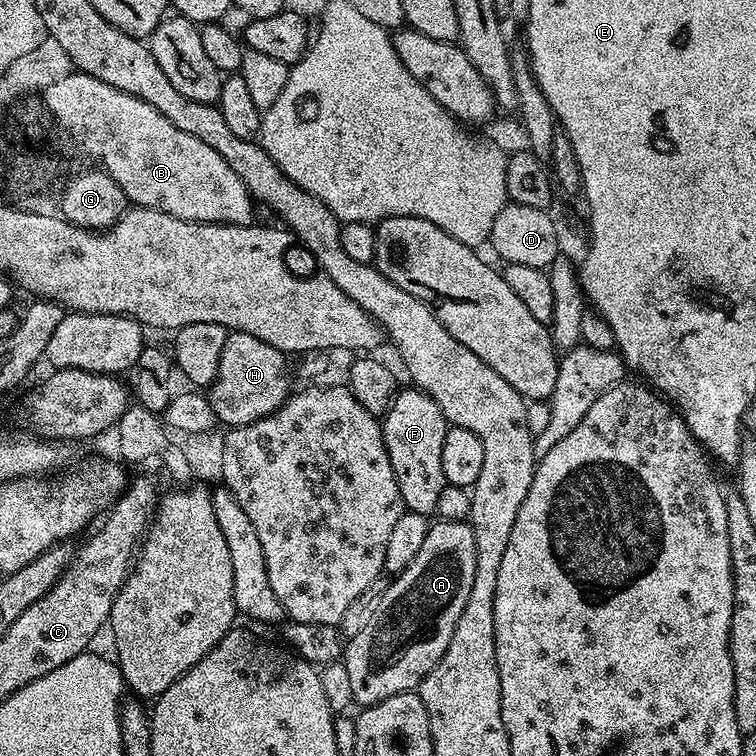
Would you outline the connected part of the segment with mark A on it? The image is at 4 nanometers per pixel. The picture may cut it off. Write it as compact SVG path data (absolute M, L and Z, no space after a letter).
M441 519L438 524L424 536L424 541L420 544L420 549L416 552L416 557L405 566L400 572L400 577L393 579L388 585L385 593L382 594L377 602L377 610L374 616L369 620L363 621L359 625L360 628L352 636L352 641L347 641L346 647L342 652L342 663L346 666L346 674L350 674L350 690L352 691L352 699L357 705L367 706L377 704L386 698L390 698L394 694L402 694L419 689L420 684L426 678L426 674L430 674L430 670L434 670L434 666L442 658L442 654L446 654L446 646L450 646L450 637L454 635L454 626L458 622L458 617L462 614L462 609L466 606L466 597L470 594L470 586L474 582L474 566L478 562L478 550L474 544L474 530L471 523L467 519L458 521L448 521Z

